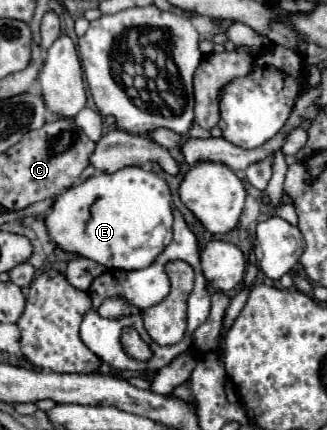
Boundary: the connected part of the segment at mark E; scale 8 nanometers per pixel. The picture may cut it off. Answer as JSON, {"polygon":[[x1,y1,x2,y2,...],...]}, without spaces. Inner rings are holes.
{"polygon":[[129,167,119,169,117,173,99,173,83,181,81,185,75,185,67,189,63,195,55,199,53,211,45,219,49,237,69,253,77,253,81,257,93,259,109,269,145,269,149,267,157,255,171,243,173,239,173,209,171,209,171,191,163,177,159,177,153,171,141,169,141,167]]}

